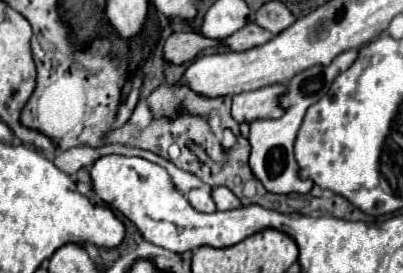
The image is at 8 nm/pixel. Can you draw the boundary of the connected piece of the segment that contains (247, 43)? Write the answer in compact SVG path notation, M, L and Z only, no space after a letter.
M248 22L244 28L240 28L238 32L234 32L232 36L228 36L224 42L230 50L250 50L254 46L262 46L266 44L268 40L272 40L274 34L256 26L254 22Z

